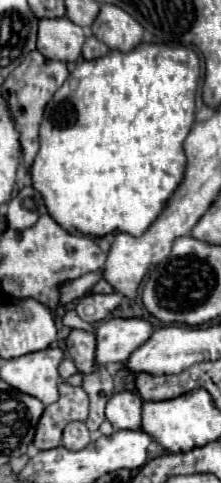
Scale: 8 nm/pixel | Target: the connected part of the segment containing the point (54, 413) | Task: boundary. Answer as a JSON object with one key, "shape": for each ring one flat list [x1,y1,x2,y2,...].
{"shape":[[67,382,59,384,59,400,45,408,41,416,41,424,37,424,37,436,33,444,39,450,57,448,61,444,63,428,73,420,87,420,89,398,87,392,79,386,71,386]]}

